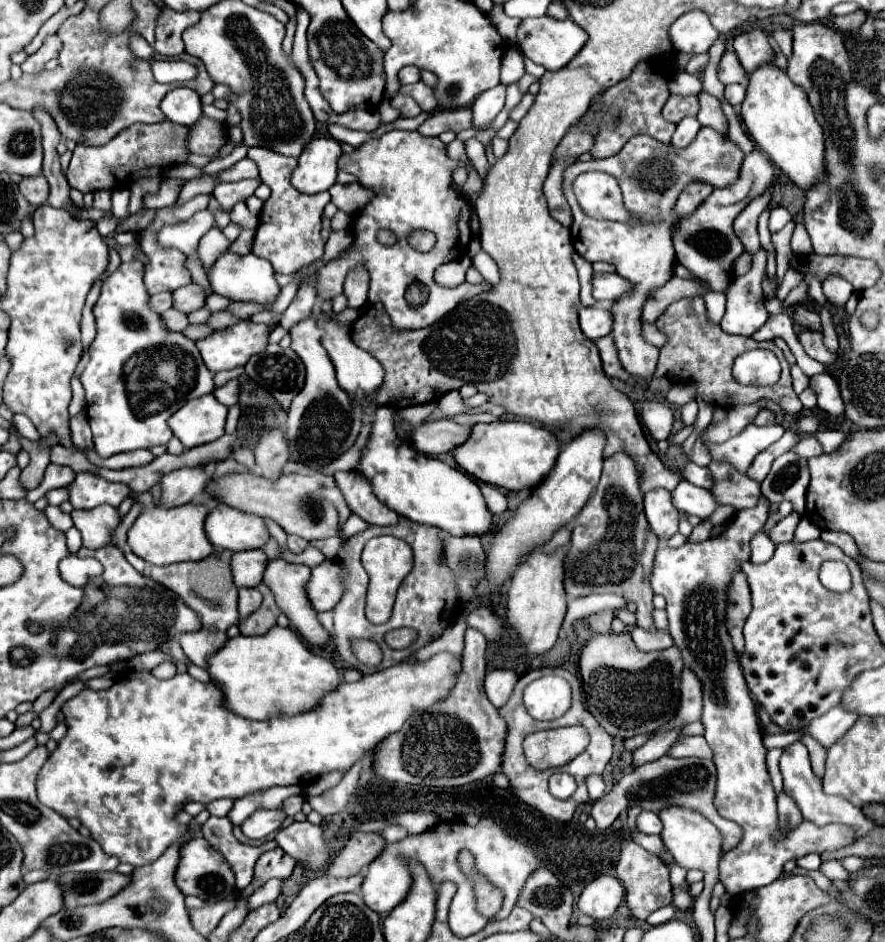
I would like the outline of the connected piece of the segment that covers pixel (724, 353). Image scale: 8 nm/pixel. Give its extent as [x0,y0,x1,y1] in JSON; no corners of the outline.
[656,297,802,415]

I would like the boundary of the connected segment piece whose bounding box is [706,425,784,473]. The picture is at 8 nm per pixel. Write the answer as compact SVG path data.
M748 425L740 435L728 439L726 443L720 443L720 445L706 443L706 447L710 449L712 459L728 461L740 473L744 473L754 461L754 457L762 453L768 445L778 441L783 433L784 428L781 425L772 425L772 427Z

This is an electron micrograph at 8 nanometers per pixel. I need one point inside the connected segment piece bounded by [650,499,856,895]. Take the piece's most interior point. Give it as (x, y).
(693, 579)

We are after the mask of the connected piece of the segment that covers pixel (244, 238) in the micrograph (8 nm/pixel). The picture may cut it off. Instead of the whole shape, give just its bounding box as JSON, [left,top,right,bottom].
[228,231,254,255]

